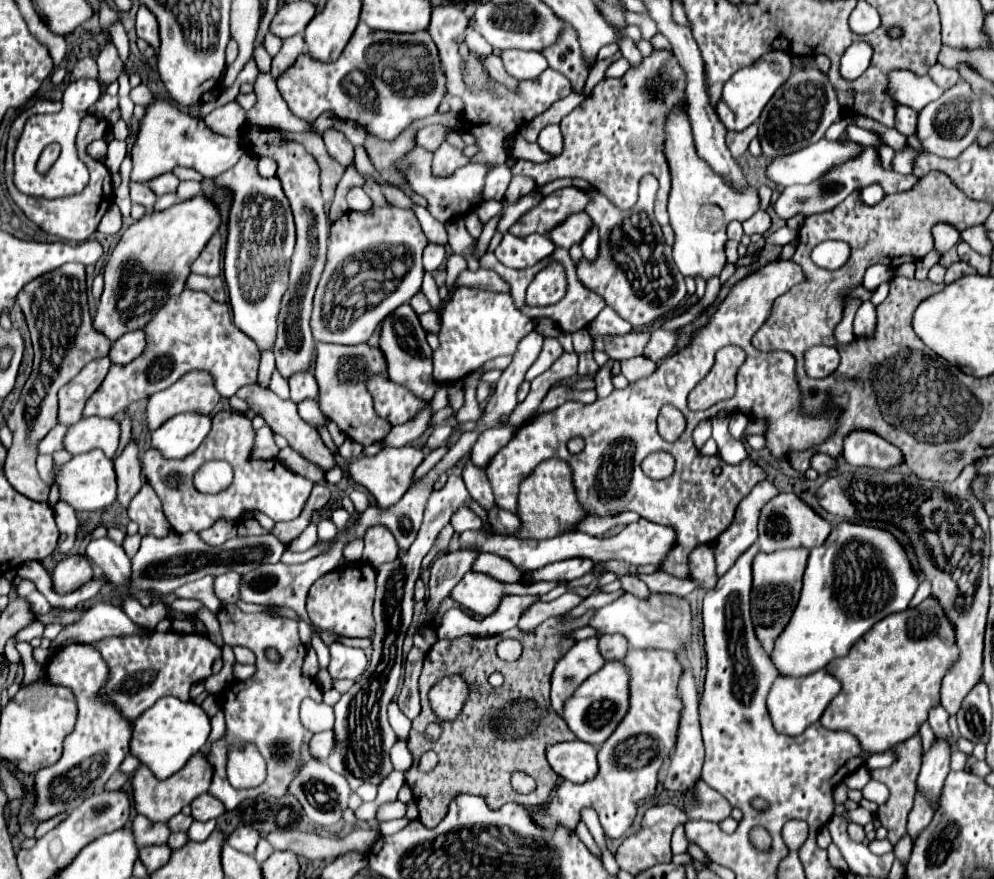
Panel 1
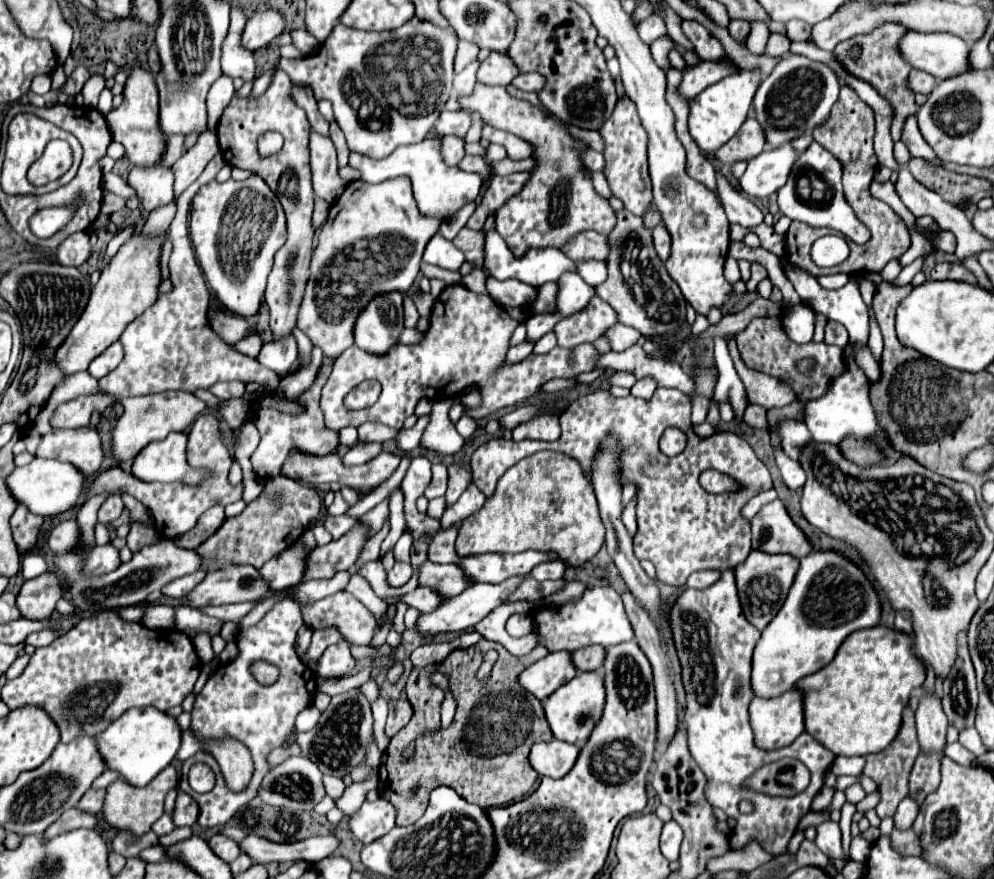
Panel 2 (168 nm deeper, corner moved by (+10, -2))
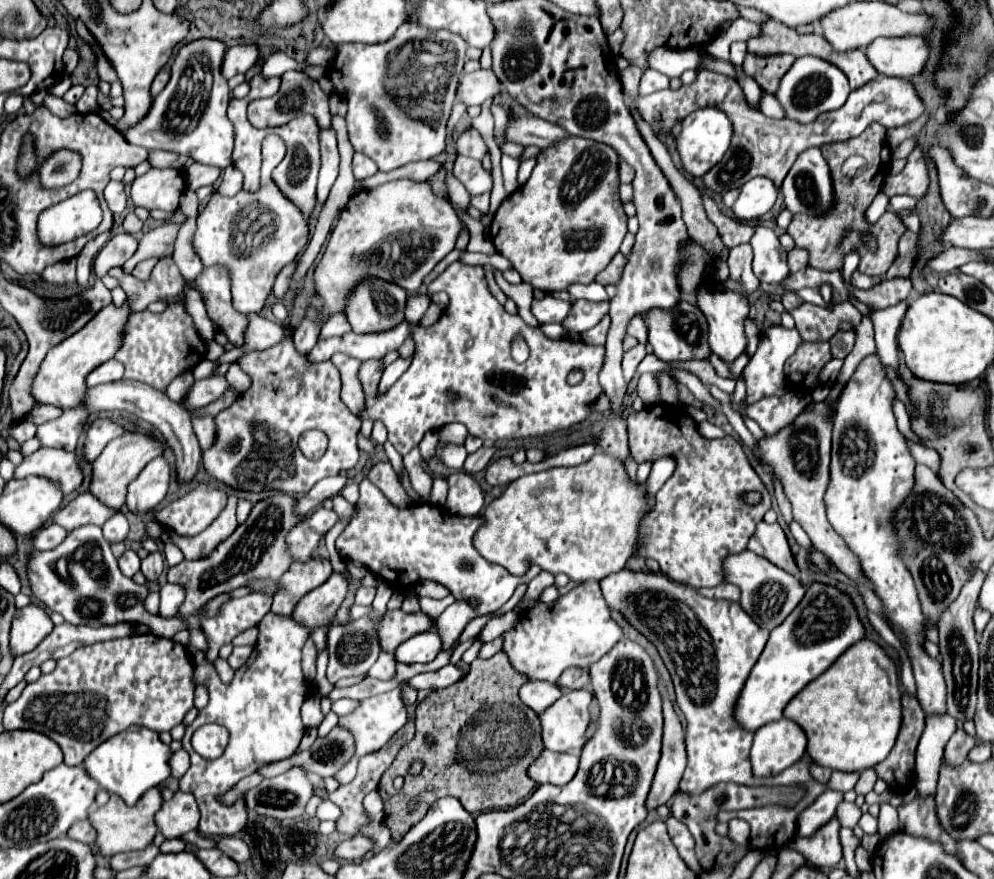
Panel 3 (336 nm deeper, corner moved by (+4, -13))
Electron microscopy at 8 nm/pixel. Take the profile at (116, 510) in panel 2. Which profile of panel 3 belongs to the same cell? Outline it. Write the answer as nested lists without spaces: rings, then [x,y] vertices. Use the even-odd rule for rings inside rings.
[[[118,513],[112,519],[108,519],[102,525],[102,531],[104,531],[106,541],[124,541],[128,535],[128,521],[126,521],[124,513]]]

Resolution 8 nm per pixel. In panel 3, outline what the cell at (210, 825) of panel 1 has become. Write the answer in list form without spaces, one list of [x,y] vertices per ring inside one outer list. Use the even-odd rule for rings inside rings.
[[[166,839],[160,845],[160,851],[162,853],[180,853],[184,849],[186,849],[186,841],[182,841],[182,839]]]

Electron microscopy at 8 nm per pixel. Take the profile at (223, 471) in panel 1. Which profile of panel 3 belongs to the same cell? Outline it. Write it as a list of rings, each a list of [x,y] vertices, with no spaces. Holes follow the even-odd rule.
[[[164,455],[150,461],[136,477],[136,481],[128,485],[128,497],[126,497],[128,509],[136,513],[154,511],[166,497],[170,479],[172,479],[172,467]]]

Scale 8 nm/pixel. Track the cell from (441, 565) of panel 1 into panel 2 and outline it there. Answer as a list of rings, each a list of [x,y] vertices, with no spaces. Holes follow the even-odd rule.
[[[542,450],[532,456],[526,456],[524,460],[508,468],[504,476],[498,480],[494,494],[486,498],[484,506],[460,524],[456,552],[460,556],[486,554],[486,552],[518,554],[526,550],[554,552],[558,560],[562,560],[566,566],[576,568],[588,562],[590,558],[594,558],[602,548],[602,544],[604,544],[604,524],[600,520],[598,500],[590,478],[582,472],[580,462],[562,452]]]

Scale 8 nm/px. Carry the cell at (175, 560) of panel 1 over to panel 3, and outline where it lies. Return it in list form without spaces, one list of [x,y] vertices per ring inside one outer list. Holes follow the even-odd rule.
[[[98,525],[78,527],[70,531],[60,547],[52,551],[32,551],[28,563],[28,579],[38,601],[60,613],[72,625],[112,625],[118,621],[138,621],[150,627],[150,613],[144,609],[148,585],[136,585],[124,577],[116,565],[116,557],[106,547]]]

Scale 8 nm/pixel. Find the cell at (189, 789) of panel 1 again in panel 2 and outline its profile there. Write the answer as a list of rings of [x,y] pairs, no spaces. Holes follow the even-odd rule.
[[[166,766],[146,788],[130,788],[124,780],[116,780],[106,788],[104,796],[104,806],[102,806],[102,816],[104,820],[116,828],[116,830],[130,830],[136,836],[142,836],[150,830],[150,826],[162,816],[164,812],[164,796],[170,788],[178,786],[178,774],[174,766]]]

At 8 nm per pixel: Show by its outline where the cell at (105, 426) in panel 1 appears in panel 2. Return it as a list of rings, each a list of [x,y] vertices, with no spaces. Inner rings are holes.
[[[92,428],[82,430],[50,430],[36,448],[36,458],[54,458],[74,464],[86,478],[94,476],[102,464],[100,436]]]

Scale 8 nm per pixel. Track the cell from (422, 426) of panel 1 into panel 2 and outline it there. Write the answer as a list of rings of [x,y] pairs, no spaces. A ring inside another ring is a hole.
[[[364,442],[364,444],[354,444],[350,448],[344,448],[340,452],[340,458],[342,458],[344,466],[352,466],[352,464],[364,464],[364,462],[372,460],[374,456],[378,456],[380,452],[382,452],[382,444]]]

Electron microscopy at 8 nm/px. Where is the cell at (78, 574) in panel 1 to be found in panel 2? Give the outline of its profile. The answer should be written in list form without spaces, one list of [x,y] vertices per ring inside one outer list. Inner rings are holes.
[[[44,572],[42,576],[24,582],[20,594],[16,596],[16,606],[20,616],[26,620],[48,620],[60,598],[60,578],[52,572]]]

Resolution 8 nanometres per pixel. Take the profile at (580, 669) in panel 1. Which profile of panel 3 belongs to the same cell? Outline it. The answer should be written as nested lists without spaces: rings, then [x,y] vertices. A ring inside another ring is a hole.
[[[526,681],[520,687],[520,699],[534,709],[536,713],[546,711],[556,699],[562,697],[562,689],[558,683],[540,683],[540,681]]]

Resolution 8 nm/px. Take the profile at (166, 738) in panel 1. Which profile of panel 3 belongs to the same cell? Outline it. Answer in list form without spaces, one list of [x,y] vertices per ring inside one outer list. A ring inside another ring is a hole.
[[[128,727],[120,735],[106,739],[96,747],[84,761],[86,771],[94,777],[102,789],[108,793],[120,795],[128,805],[134,805],[148,789],[164,783],[170,777],[170,745],[162,743],[156,731],[148,731],[146,727]]]

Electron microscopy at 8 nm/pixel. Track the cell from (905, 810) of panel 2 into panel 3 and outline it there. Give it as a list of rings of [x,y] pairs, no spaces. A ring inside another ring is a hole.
[[[950,715],[936,717],[936,719],[926,717],[926,729],[922,733],[922,739],[920,739],[918,751],[916,751],[916,791],[918,791],[918,795],[934,795],[936,793],[938,771],[940,771],[944,745],[954,735],[954,731],[956,731],[956,721]]]

